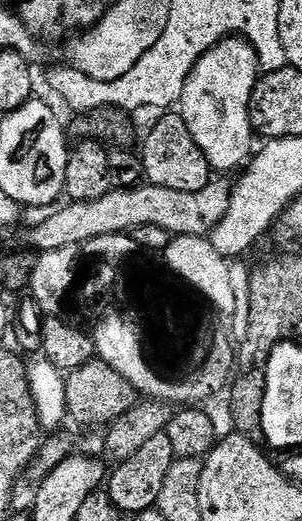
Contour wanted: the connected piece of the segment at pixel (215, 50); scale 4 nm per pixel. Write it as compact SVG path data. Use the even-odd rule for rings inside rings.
M228 36L199 59L185 82L185 90L177 105L178 111L185 118L185 126L189 126L189 134L193 134L193 142L201 146L205 158L216 173L227 174L223 172L231 172L239 167L242 169L252 155L251 95L260 75L259 54L255 48L242 36Z

